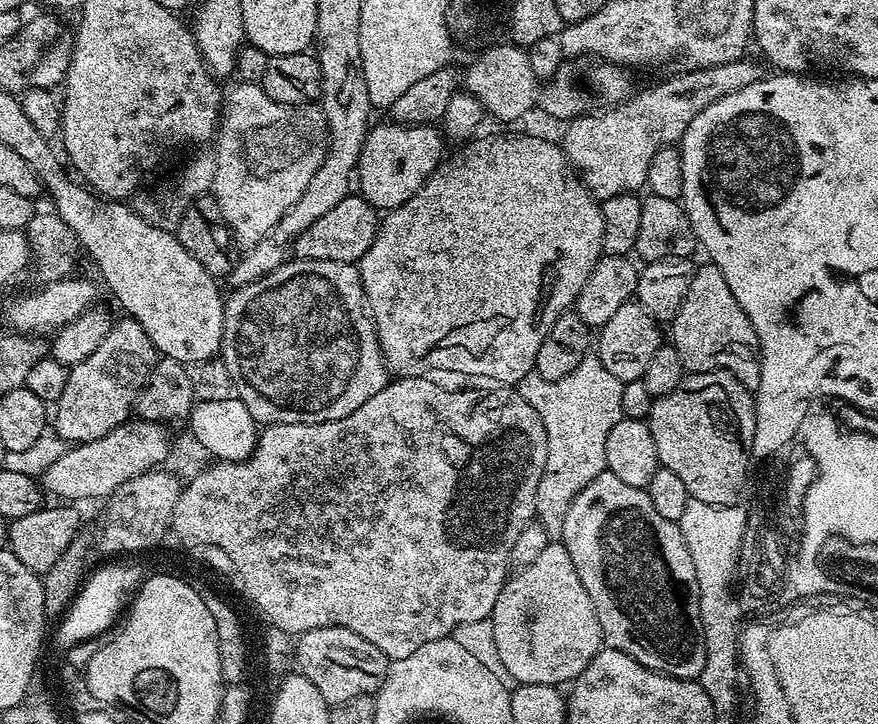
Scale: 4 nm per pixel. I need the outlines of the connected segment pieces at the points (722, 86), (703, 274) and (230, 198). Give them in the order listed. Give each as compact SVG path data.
M741 58L709 68L680 70L677 76L672 76L653 88L644 88L641 92L640 89L633 91L621 104L613 104L611 108L590 112L587 116L578 116L575 120L567 121L565 128L568 129L564 132L562 147L584 187L600 200L623 192L639 193L648 182L650 158L654 158L660 148L679 142L684 136L686 126L690 126L690 122L694 122L694 118L698 118L698 114L702 114L706 106L714 106L718 98L726 98L726 94L734 94L734 90L742 90L742 86L750 86L762 78L759 66L748 59Z
M704 262L692 274L692 281L686 290L686 298L678 310L678 314L670 322L672 328L671 347L678 350L678 358L682 358L688 372L728 372L742 386L754 390L760 381L760 343L758 334L742 306L738 306L738 298L734 298L730 286L726 286L726 278L722 278L722 270L711 262Z
M259 83L240 84L229 96L227 93L215 144L216 173L211 191L233 241L237 245L251 246L262 242L262 238L278 226L282 214L286 214L298 198L302 198L302 190L306 190L310 178L318 174L318 166L322 166L324 155L328 153L328 123L323 107L279 104L266 95Z

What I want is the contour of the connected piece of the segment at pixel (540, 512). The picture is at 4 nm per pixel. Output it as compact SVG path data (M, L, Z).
M596 354L585 356L566 378L558 378L558 382L542 378L535 370L520 380L520 396L534 406L538 418L542 418L542 426L546 426L546 466L538 482L535 508L537 521L546 530L549 541L563 539L570 503L606 470L606 438L624 416L624 386L625 381L614 378Z

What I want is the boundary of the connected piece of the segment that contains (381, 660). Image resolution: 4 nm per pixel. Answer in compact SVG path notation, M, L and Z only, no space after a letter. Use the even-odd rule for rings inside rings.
M315 628L299 633L294 644L294 664L296 668L300 667L297 668L299 675L314 682L318 694L322 694L329 706L346 702L346 698L379 692L390 667L388 656L382 654L378 646L366 642L366 638L358 638L358 634L345 628Z

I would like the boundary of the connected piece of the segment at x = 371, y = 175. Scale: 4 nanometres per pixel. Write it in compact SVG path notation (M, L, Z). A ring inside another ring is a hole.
M373 123L369 127L358 165L359 195L377 210L391 210L414 198L414 194L418 194L420 187L446 156L446 140L439 127L431 124L387 123Z

